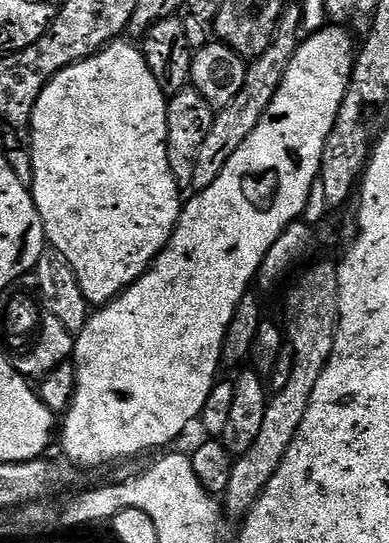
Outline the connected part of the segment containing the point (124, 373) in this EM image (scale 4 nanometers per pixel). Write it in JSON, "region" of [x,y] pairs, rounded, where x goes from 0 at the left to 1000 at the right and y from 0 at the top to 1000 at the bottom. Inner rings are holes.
{"region":[[[848,50],[859,52],[828,52],[820,59],[802,61],[789,74],[784,68],[769,79],[761,99],[746,109],[740,129],[720,151],[720,166],[710,166],[710,180],[699,180],[679,217],[668,217],[658,239],[648,239],[648,247],[638,247],[638,254],[627,254],[617,276],[607,276],[607,284],[596,284],[596,291],[586,291],[586,306],[576,306],[576,313],[566,313],[555,335],[545,335],[545,343],[517,348],[499,357],[509,361],[494,363],[491,368],[486,363],[470,374],[468,392],[458,396],[458,418],[450,420],[442,438],[427,448],[422,462],[388,486],[386,495],[339,529],[319,532],[283,558],[260,562],[234,580],[216,608],[198,613],[185,650],[185,669],[195,681],[190,738],[183,740],[177,755],[165,761],[162,773],[170,775],[162,781],[157,775],[154,781],[159,825],[170,831],[172,843],[167,842],[167,845],[183,856],[190,853],[203,855],[211,862],[262,862],[270,855],[288,853],[290,847],[324,847],[332,840],[355,840],[362,832],[391,831],[393,825],[419,823],[416,827],[424,827],[437,821],[424,821],[424,818],[442,816],[496,773],[501,779],[517,768],[524,740],[535,740],[535,726],[566,692],[560,678],[566,680],[571,670],[576,615],[586,608],[586,593],[596,593],[596,578],[607,578],[607,564],[617,556],[617,549],[627,549],[638,541],[640,530],[632,529],[671,503],[679,475],[689,468],[689,460],[699,460],[710,438],[720,438],[720,431],[730,431],[738,416],[758,411],[774,400],[766,396],[784,387],[787,374],[797,368],[797,352],[805,346],[810,352],[812,341],[820,337],[817,315],[833,291],[838,256],[843,247],[853,247],[853,232],[864,225],[864,210],[884,188],[884,173],[900,157],[900,138],[915,109],[915,74],[910,81],[907,70],[879,53],[887,50]]]}

